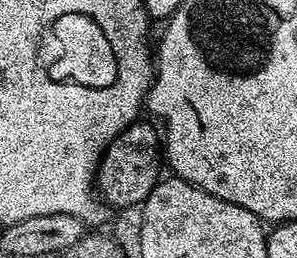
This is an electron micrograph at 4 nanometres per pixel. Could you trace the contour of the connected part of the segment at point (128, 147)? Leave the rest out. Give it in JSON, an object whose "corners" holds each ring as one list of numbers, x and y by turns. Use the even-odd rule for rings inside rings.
{"corners":[[137,121,130,124,104,150,100,165,96,169,95,187,99,196,111,207,117,209,139,208,150,197,154,185,162,178,162,135,151,127,151,122]]}

